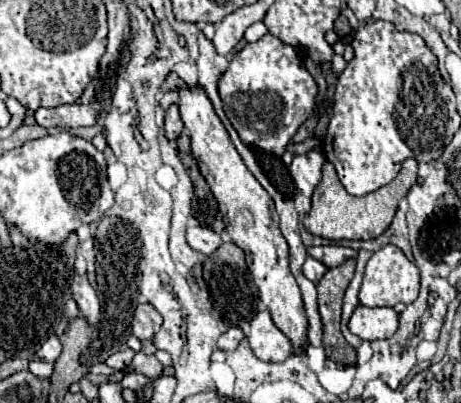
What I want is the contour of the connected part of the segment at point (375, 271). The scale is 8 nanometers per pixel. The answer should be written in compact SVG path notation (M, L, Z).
M385 245L369 259L359 291L359 301L365 307L393 307L397 303L413 303L419 295L419 269L395 245Z

